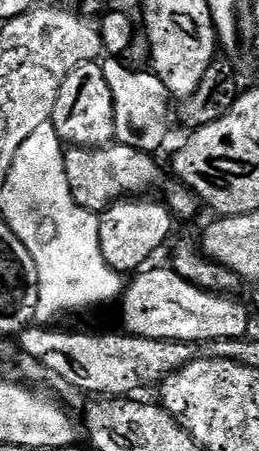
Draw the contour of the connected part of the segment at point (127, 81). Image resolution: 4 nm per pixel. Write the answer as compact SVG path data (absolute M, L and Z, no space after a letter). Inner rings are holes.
M110 56L101 63L104 80L112 88L114 105L114 142L119 146L140 148L146 154L154 154L166 142L170 130L170 102L172 95L158 79L158 75L146 70L133 70L122 60ZM107 61L107 62L106 62Z

